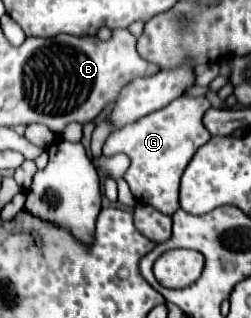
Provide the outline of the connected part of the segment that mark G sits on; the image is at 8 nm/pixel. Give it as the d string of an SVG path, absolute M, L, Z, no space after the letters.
M180 96L172 100L166 108L156 110L140 118L136 124L122 128L122 132L108 136L104 144L104 156L114 156L122 152L130 158L130 166L124 174L124 180L130 184L130 190L136 200L150 204L164 214L174 214L180 208L180 176L192 160L194 152L210 140L210 134L202 124L202 116L208 108L210 102L206 96Z

